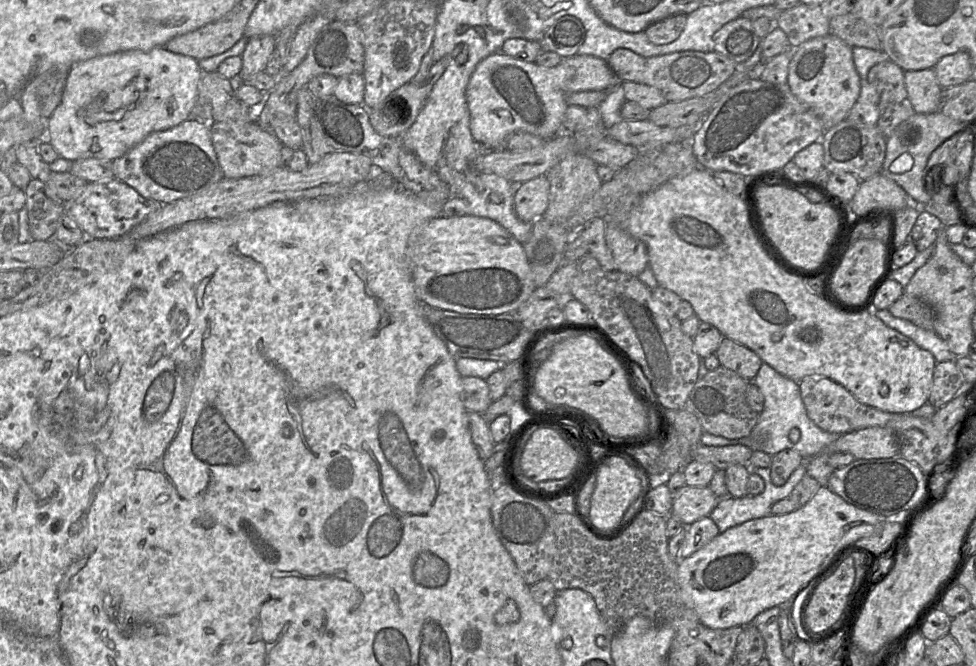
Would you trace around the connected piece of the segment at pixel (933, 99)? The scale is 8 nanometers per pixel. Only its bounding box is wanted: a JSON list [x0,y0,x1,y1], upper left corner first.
[904,68,942,114]

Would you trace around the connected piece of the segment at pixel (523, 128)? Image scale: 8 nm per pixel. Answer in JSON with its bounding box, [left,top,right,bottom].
[466,51,621,151]

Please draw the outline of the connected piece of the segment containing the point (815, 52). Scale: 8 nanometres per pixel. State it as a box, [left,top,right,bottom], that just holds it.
[787,34,860,131]

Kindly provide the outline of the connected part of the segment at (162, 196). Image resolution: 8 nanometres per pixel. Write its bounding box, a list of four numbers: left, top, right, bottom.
[113,118,224,204]

